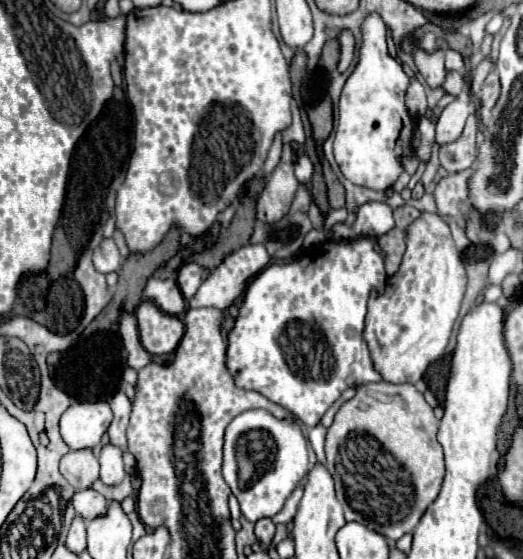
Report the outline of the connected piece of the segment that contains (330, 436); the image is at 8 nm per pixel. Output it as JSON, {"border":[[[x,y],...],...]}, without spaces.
{"border":[[[409,383],[361,385],[355,397],[341,405],[327,431],[325,465],[333,475],[337,501],[343,505],[347,521],[357,521],[393,541],[415,529],[425,509],[439,495],[445,477],[437,427],[439,421],[431,405]]]}

